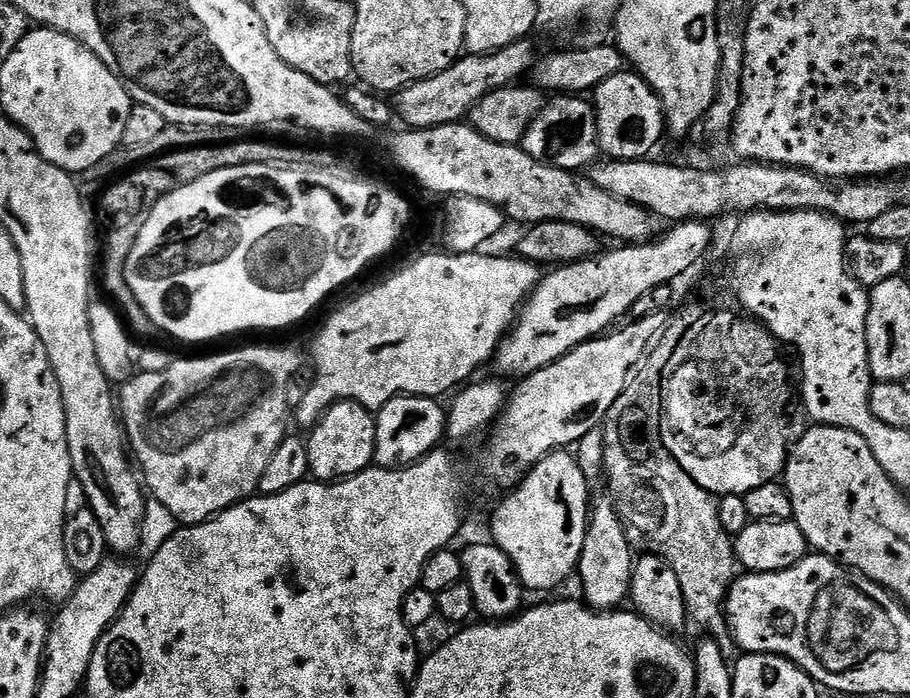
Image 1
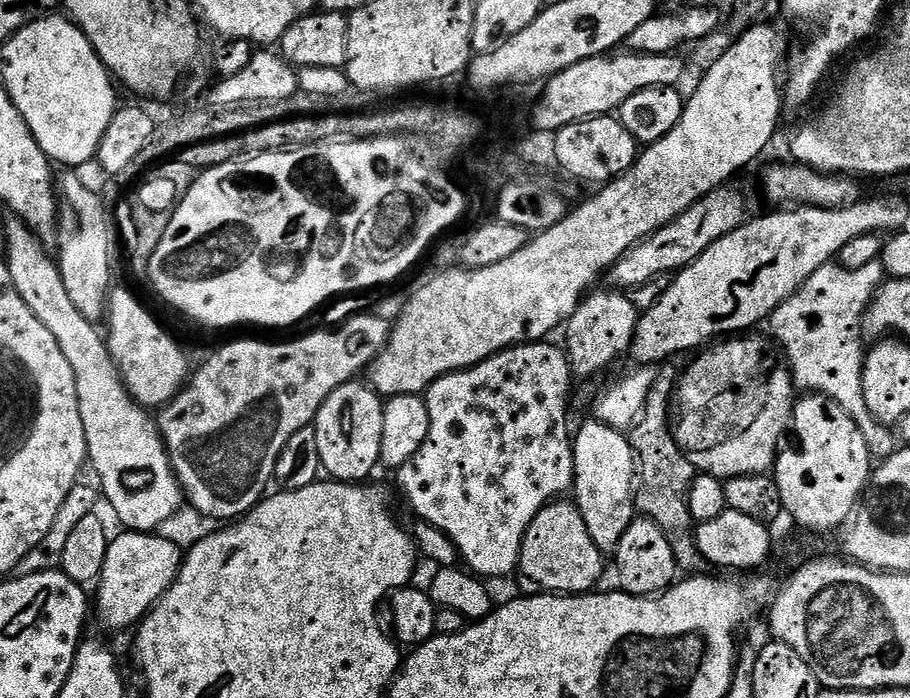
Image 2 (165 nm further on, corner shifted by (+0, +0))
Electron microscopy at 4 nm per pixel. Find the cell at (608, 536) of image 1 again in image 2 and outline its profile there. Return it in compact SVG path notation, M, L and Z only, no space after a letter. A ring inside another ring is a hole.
M595 418L589 419L589 424L584 424L574 432L572 446L574 454L574 503L582 514L582 522L586 522L586 530L590 530L590 538L598 546L598 550L605 554L615 553L616 547L622 542L622 534L626 534L632 521L637 519L636 494L638 491L638 461L636 453L632 450L632 441L625 433L614 430L605 424L599 424Z

